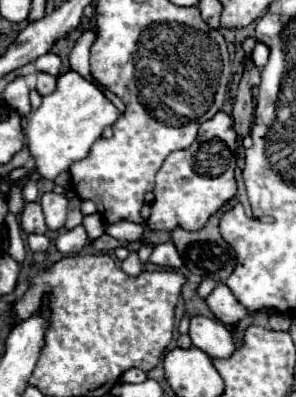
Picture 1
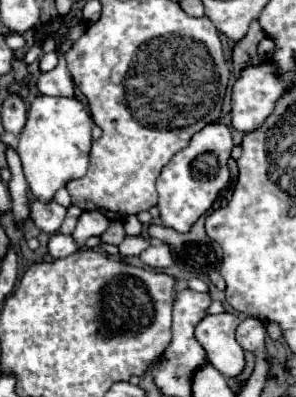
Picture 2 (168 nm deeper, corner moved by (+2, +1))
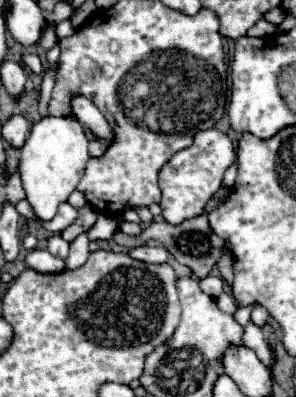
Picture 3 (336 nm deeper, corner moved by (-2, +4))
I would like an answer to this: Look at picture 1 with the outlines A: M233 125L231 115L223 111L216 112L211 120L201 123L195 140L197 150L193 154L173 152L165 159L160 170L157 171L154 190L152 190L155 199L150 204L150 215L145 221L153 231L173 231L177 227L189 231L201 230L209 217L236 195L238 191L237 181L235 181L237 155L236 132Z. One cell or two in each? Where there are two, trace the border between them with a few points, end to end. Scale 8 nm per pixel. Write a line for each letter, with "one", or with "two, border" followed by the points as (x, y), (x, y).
A: one

